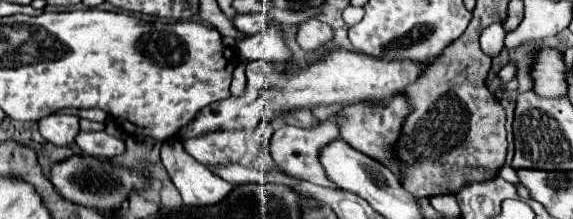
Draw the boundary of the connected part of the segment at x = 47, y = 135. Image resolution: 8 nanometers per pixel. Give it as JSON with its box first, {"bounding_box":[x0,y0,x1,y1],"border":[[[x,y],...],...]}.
{"bounding_box":[40,115,78,145],"border":[[[46,115],[40,119],[40,133],[46,141],[54,145],[70,145],[78,133],[78,117],[76,115]]]}

